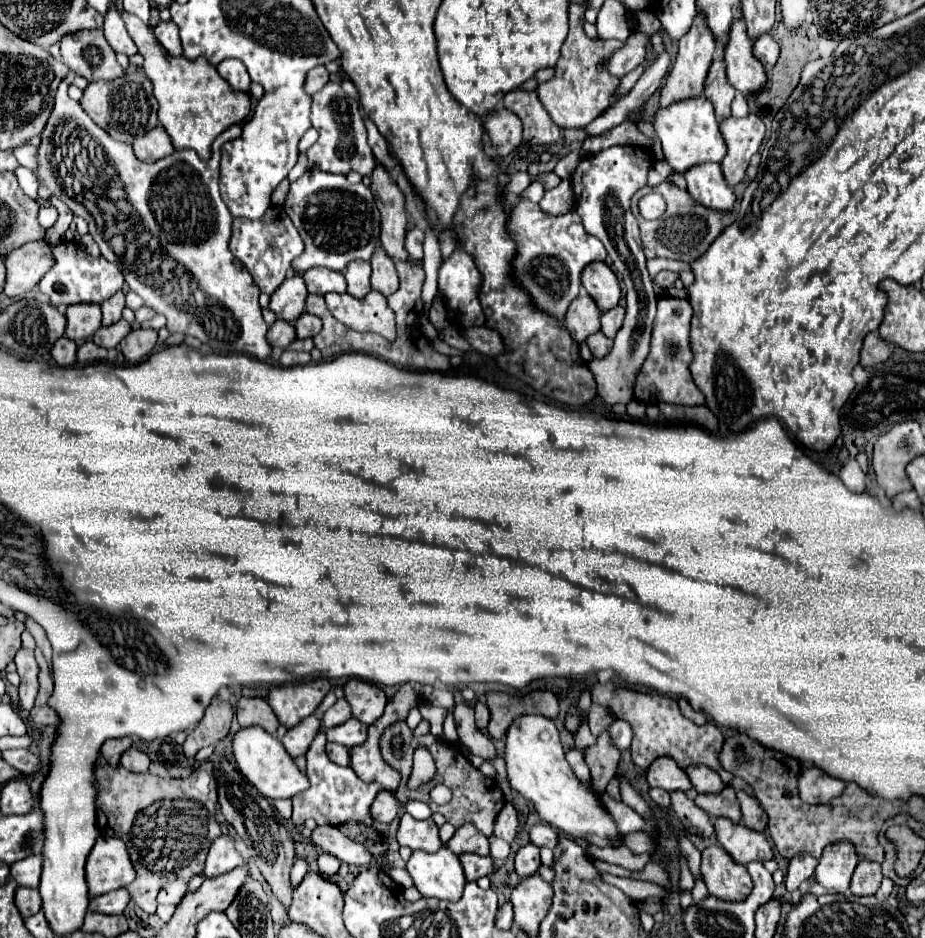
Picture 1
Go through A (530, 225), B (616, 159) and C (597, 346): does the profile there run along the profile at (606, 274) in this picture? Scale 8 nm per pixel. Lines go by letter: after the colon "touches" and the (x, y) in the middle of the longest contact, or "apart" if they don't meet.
A: touches (583, 269)
B: touches (619, 278)
C: apart

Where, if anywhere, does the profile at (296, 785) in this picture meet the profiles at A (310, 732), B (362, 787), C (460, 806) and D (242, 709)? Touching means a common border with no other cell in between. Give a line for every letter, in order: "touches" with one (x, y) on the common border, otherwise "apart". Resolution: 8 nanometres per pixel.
A: touches (286, 750)
B: touches (303, 790)
C: apart
D: touches (261, 728)

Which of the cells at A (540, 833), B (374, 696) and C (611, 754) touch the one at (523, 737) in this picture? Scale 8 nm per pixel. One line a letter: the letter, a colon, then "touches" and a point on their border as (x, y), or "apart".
A: touches (551, 826)
B: apart
C: touches (595, 787)

